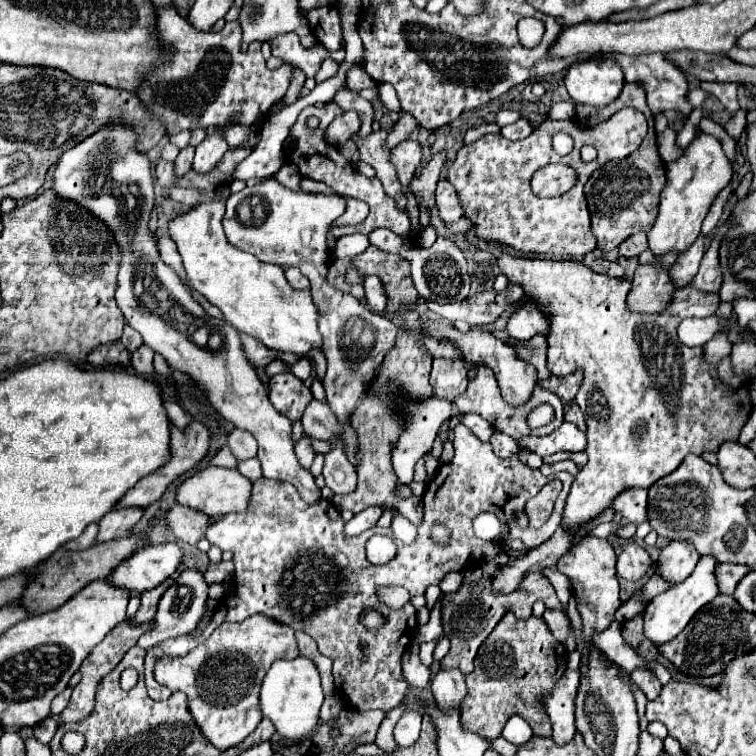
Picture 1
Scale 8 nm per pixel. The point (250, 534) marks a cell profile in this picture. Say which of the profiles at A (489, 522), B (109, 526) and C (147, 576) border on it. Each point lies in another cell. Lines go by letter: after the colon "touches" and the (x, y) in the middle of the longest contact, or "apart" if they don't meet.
A: touches (498, 523)
B: apart
C: apart

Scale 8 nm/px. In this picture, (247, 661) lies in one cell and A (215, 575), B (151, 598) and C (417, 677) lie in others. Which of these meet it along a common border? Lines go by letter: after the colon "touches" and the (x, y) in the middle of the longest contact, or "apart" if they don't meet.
A: apart
B: apart
C: apart

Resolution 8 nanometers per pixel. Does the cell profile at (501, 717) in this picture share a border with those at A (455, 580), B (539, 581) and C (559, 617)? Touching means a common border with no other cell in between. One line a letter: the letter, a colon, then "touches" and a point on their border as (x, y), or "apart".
A: apart
B: touches (492, 630)
C: touches (551, 631)

